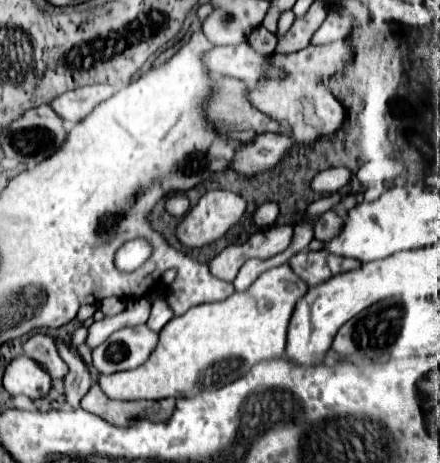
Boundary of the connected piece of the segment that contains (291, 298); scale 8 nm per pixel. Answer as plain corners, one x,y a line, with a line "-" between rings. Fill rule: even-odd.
273,267
257,277
243,293
233,293
221,303
191,307
185,315
173,317
161,329
157,351
133,371
101,375
99,385
111,399
165,399
193,397
205,389
217,389
243,377
255,363
279,359
285,353
287,329
295,305
309,285
289,267

